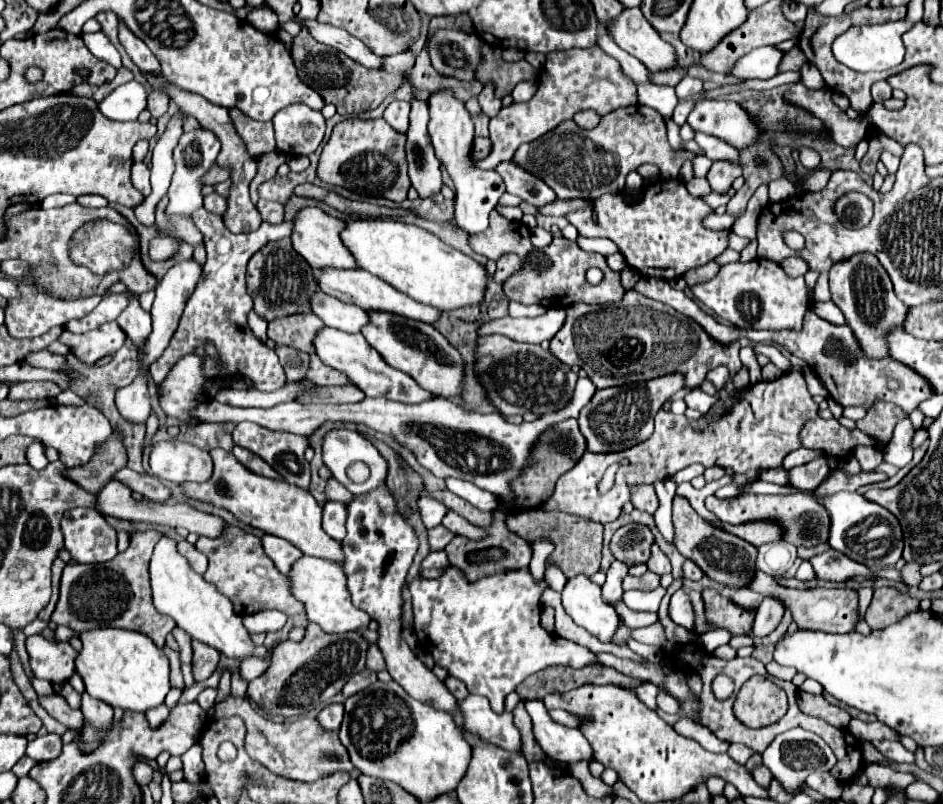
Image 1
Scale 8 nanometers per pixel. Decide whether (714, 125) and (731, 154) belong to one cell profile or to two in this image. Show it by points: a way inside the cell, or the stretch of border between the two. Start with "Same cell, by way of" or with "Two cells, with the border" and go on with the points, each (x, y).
Two cells, with the border (695, 133), (701, 132), (708, 136), (715, 136), (717, 139), (739, 150)

